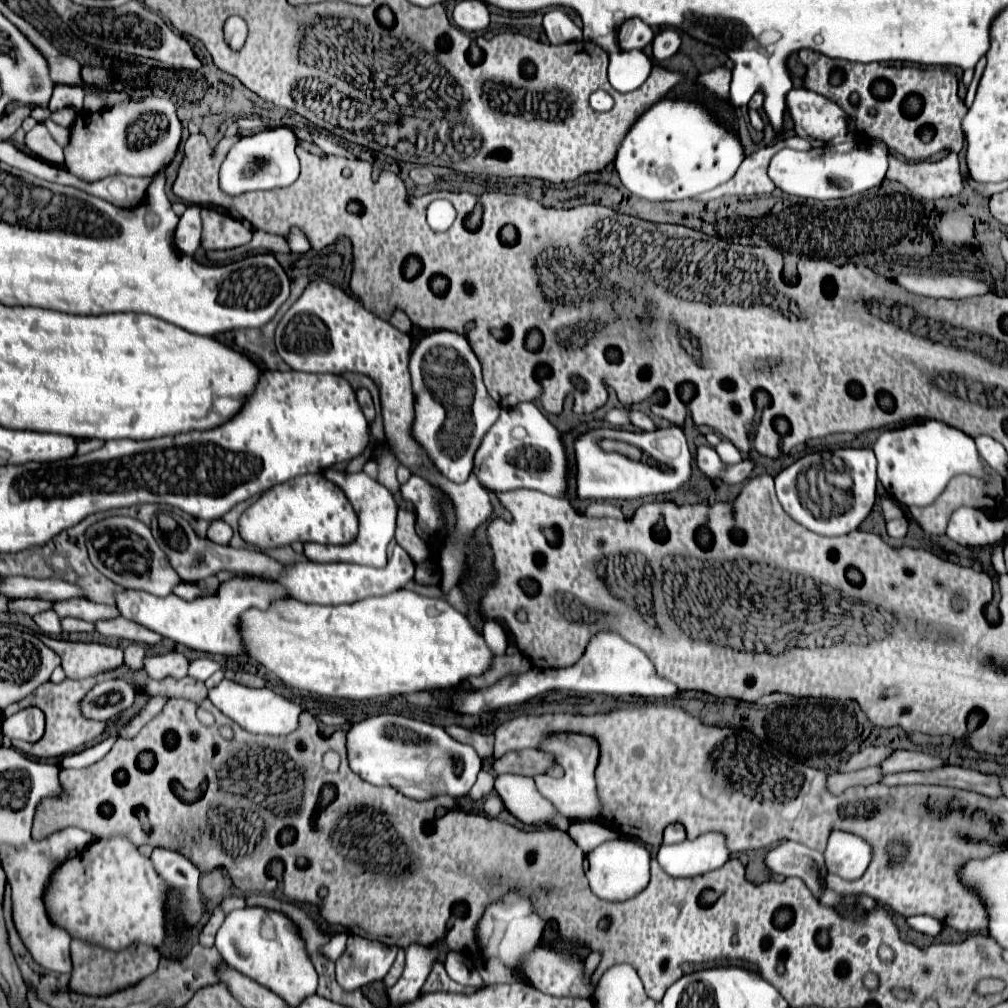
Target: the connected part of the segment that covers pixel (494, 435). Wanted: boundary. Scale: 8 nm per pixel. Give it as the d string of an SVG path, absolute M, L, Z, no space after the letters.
M520 403L516 407L501 408L498 421L486 433L480 451L476 451L474 465L478 467L478 479L482 487L490 491L510 491L510 489L536 489L548 493L552 497L566 497L568 495L568 457L562 443L562 431L558 431L534 403Z

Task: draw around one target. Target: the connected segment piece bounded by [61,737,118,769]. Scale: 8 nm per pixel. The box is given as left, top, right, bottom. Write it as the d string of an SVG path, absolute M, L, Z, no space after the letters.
M108 737L108 739L104 739L104 741L96 743L96 745L92 745L91 748L65 756L61 761L61 767L64 769L81 768L94 764L112 749L112 745L116 743L116 739L118 739L118 737Z

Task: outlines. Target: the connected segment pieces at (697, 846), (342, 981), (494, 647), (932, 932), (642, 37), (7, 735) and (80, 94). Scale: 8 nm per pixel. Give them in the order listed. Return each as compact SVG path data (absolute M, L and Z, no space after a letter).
M710 831L693 841L662 845L656 859L670 877L692 877L720 869L728 863L730 851L726 849L726 837L720 831Z
M350 935L344 955L336 961L336 981L344 991L356 991L374 981L382 981L390 971L396 947Z
M486 621L482 635L486 639L488 649L492 651L492 655L504 655L508 649L508 635L504 631L504 627L498 621Z
M918 915L918 917L908 917L906 919L908 927L912 927L914 931L920 931L926 935L932 937L938 937L940 931L942 931L942 923L938 923L934 917L928 917L928 915Z
M640 19L626 21L618 33L618 43L624 51L630 51L630 49L642 51L644 47L648 47L652 43L652 39L654 39L652 27L642 23Z
M28 707L18 711L2 721L2 735L6 741L20 739L28 743L36 743L44 735L44 715L36 707Z
M58 84L54 88L49 109L51 111L64 109L64 107L82 109L82 99L84 99L84 91L80 87Z

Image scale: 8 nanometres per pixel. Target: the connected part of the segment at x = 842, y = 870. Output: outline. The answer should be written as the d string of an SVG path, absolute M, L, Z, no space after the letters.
M834 831L828 841L828 871L854 881L864 875L872 861L872 845L854 833Z

